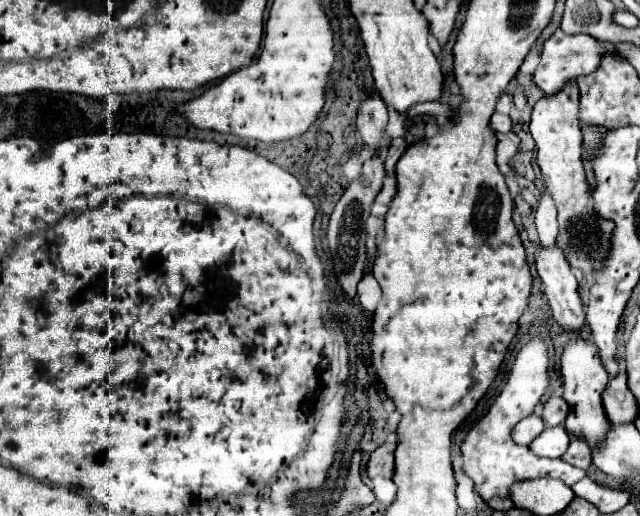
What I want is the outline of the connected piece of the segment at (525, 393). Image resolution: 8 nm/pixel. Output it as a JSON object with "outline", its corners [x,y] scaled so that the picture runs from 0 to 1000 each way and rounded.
{"outline":[[[833,655],[820,663],[798,709],[798,729],[795,740],[789,744],[786,760],[777,767],[773,783],[764,791],[755,814],[745,818],[742,829],[733,833],[720,860],[720,880],[723,880],[723,911],[727,919],[742,934],[745,953],[752,957],[755,969],[764,969],[770,961],[792,961],[795,942],[802,934],[814,930],[836,930],[836,926],[870,926],[880,930],[886,942],[895,942],[905,934],[911,922],[917,922],[914,911],[898,907],[880,891],[858,891],[858,888],[842,888],[827,876],[823,864],[808,864],[798,853],[798,833],[802,826],[827,806],[842,783],[848,760],[855,756],[858,729],[855,729],[855,709],[858,709],[858,690],[855,690],[855,667],[848,655]]]}

